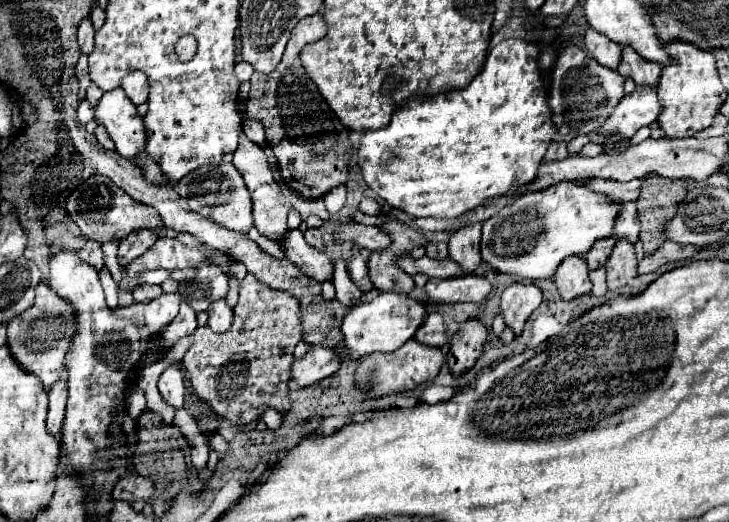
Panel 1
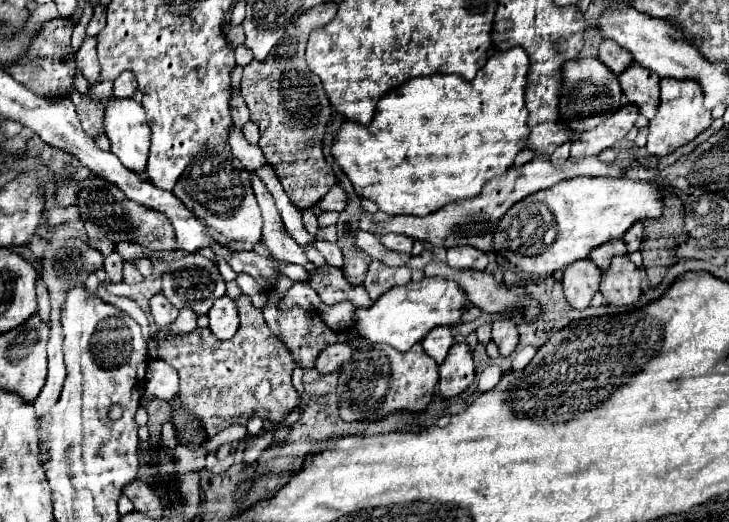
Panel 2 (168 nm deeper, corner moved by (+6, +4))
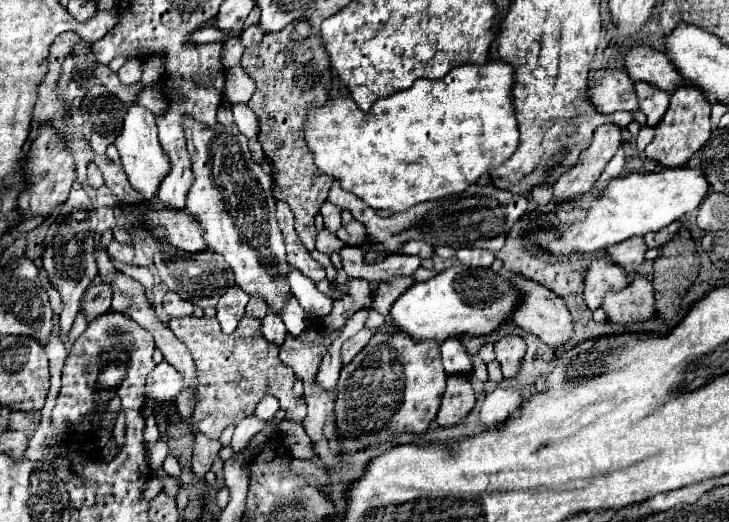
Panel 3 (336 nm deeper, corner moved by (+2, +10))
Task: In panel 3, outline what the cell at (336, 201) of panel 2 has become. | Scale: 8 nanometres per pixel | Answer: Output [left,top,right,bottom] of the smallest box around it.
[329,180,529,254]

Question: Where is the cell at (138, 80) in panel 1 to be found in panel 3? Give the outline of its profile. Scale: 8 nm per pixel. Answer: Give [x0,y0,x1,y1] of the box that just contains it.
[119,58,143,84]

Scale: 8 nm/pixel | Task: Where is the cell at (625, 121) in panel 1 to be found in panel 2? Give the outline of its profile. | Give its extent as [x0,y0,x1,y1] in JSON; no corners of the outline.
[571,104,641,160]

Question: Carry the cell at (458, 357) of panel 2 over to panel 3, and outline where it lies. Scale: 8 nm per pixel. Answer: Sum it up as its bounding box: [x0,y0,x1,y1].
[437,376,475,428]

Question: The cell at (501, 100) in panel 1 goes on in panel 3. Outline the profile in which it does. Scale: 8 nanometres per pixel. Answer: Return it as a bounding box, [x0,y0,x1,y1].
[303,60,519,212]

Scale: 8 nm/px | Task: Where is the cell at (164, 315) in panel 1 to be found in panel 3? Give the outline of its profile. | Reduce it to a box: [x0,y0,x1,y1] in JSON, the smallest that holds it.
[163,292,193,316]

